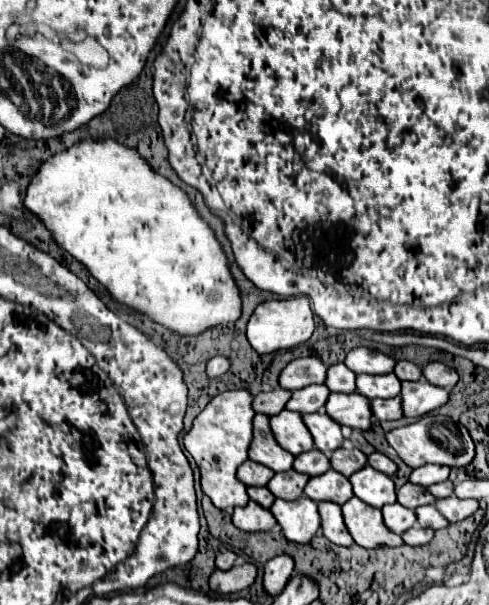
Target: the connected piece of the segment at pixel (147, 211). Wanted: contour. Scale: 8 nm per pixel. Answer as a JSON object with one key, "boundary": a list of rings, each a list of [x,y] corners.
{"boundary":[[[87,138],[87,140],[79,140],[77,144],[73,144],[71,148],[65,148],[57,154],[53,154],[49,160],[45,160],[37,172],[31,176],[31,182],[29,182],[29,188],[27,188],[27,194],[25,194],[25,206],[29,212],[33,212],[41,224],[45,224],[45,228],[49,230],[51,238],[55,240],[55,244],[65,250],[67,254],[71,254],[79,264],[83,264],[87,268],[87,272],[113,296],[113,300],[117,300],[119,304],[151,318],[153,322],[165,326],[167,330],[171,330],[173,334],[177,336],[197,336],[209,328],[215,328],[215,326],[221,326],[221,324],[229,324],[229,322],[237,322],[237,318],[241,316],[241,294],[239,294],[239,288],[237,288],[237,282],[229,270],[229,264],[227,264],[227,256],[219,244],[219,240],[215,238],[215,232],[211,230],[209,224],[205,224],[205,220],[199,216],[197,208],[193,206],[191,198],[187,196],[185,190],[181,190],[179,186],[175,186],[171,180],[167,180],[165,176],[157,174],[149,162],[133,148],[113,140],[113,138],[101,138],[101,140],[95,140],[95,138]]]}

